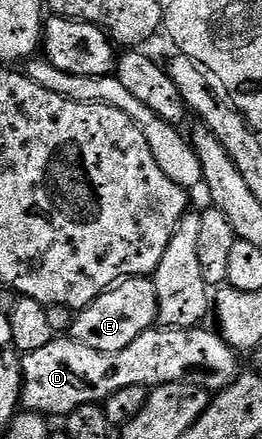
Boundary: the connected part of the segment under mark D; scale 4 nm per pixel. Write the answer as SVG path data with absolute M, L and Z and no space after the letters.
M201 326L184 330L154 328L139 335L125 350L113 353L93 350L70 336L57 336L48 346L41 346L41 350L27 352L20 357L19 371L23 380L20 398L39 400L43 402L46 416L63 418L83 405L104 403L113 393L126 386L145 385L150 390L161 385L191 383L208 392L223 391L241 374L237 362L239 356L234 348L225 343L220 334L212 329L203 329Z

